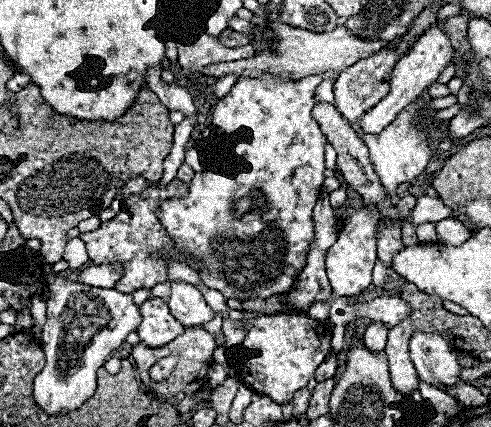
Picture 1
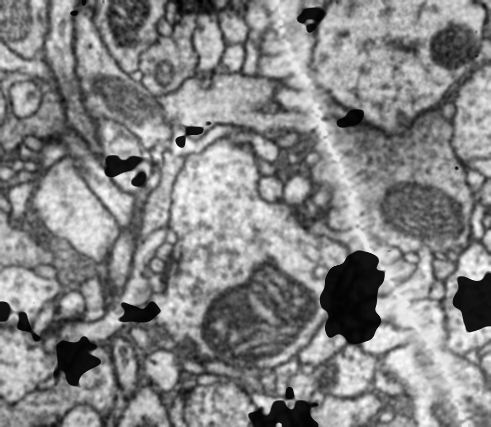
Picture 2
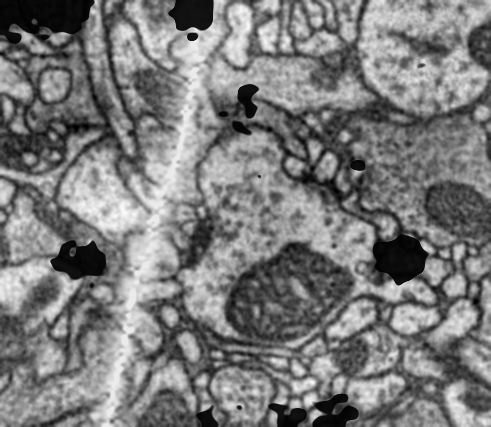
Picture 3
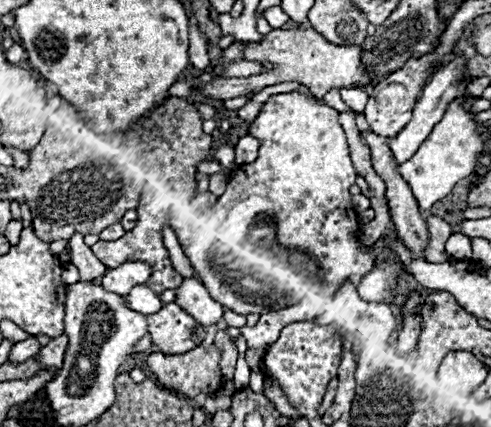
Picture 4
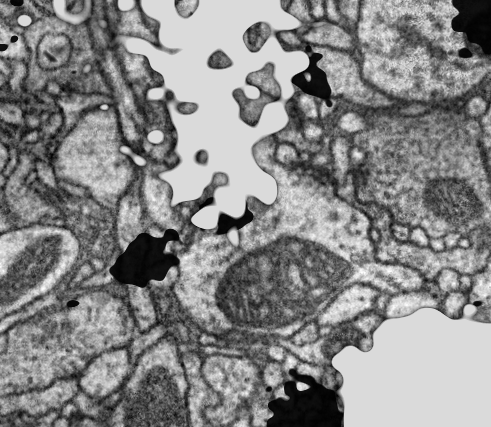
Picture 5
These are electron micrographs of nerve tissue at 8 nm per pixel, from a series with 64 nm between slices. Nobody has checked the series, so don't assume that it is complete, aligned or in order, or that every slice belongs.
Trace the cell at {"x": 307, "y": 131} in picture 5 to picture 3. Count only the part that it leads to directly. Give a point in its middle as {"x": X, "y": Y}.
{"x": 315, "y": 146}

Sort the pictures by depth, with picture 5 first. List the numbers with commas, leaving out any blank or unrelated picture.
5, 3, 2, 4, 1

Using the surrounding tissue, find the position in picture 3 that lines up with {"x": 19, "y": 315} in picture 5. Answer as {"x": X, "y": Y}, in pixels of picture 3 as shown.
{"x": 25, "y": 350}

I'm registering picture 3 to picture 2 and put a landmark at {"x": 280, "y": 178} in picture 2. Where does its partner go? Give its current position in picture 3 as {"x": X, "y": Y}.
{"x": 311, "y": 156}

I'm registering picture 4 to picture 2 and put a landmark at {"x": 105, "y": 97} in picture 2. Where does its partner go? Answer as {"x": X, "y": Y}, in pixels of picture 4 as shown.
{"x": 406, "y": 45}

